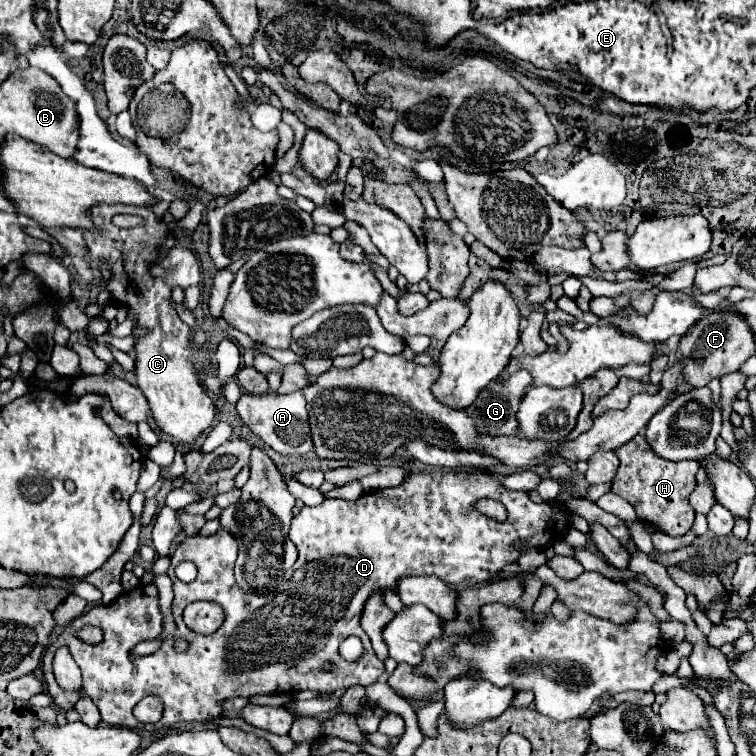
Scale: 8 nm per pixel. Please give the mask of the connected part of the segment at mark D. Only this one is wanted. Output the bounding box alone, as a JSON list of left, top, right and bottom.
[43,472,569,730]

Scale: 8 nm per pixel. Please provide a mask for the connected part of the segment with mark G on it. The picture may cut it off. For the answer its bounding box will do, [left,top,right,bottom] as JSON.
[467,370,533,436]

